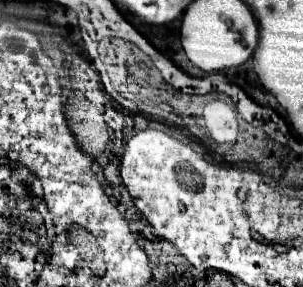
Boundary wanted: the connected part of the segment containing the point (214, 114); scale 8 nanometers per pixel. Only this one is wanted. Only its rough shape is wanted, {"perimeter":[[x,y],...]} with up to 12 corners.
{"perimeter":[[223,101],[205,107],[215,143],[237,143],[237,113]]}

